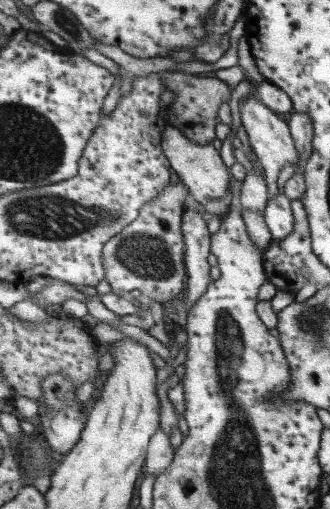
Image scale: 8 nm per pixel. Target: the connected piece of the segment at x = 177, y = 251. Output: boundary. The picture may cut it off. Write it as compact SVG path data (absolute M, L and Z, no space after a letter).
M179 177L176 183L169 184L161 196L145 204L132 225L106 243L103 255L105 279L112 287L112 293L130 298L130 293L139 291L152 303L163 304L175 299L185 289L188 269L183 219L188 199L188 185Z

